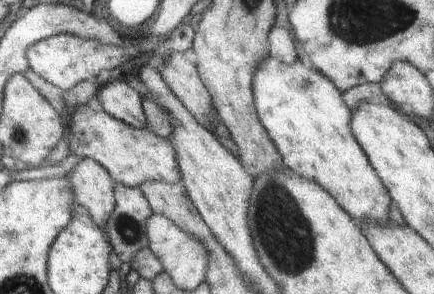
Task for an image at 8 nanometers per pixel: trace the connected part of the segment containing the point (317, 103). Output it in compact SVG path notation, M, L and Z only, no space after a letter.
M269 55L258 63L254 71L254 106L263 127L273 140L280 153L281 163L304 178L321 184L340 203L345 211L359 224L363 220L389 222L390 192L382 182L361 144L355 139L352 127L349 127L349 109L341 99L338 87L317 70L307 68L299 59L285 63Z

